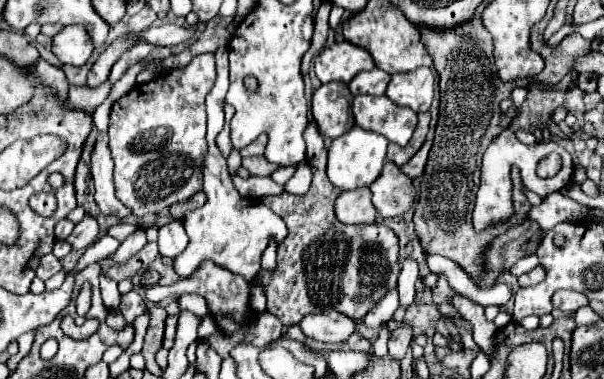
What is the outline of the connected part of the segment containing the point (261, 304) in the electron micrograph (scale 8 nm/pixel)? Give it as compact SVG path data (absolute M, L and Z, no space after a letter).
M253 284L253 286L251 286L251 300L249 300L249 306L251 306L257 314L265 312L265 290L263 290L261 284Z

